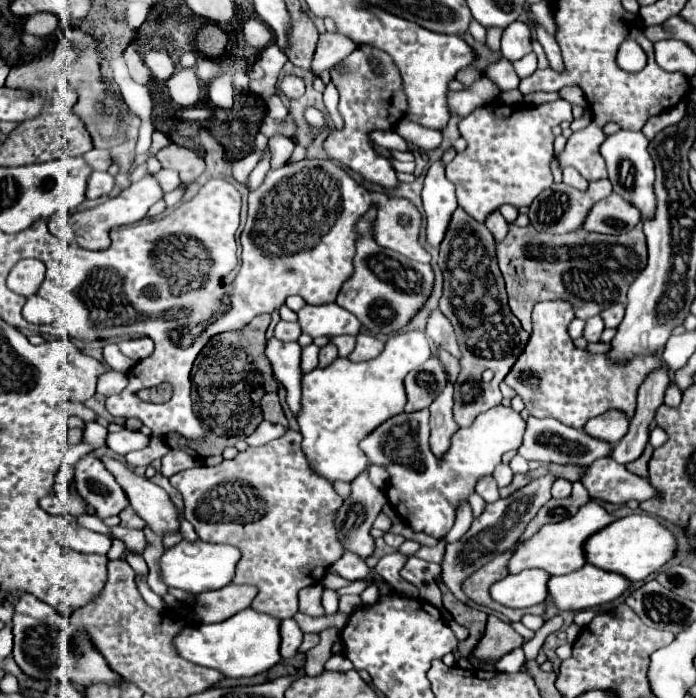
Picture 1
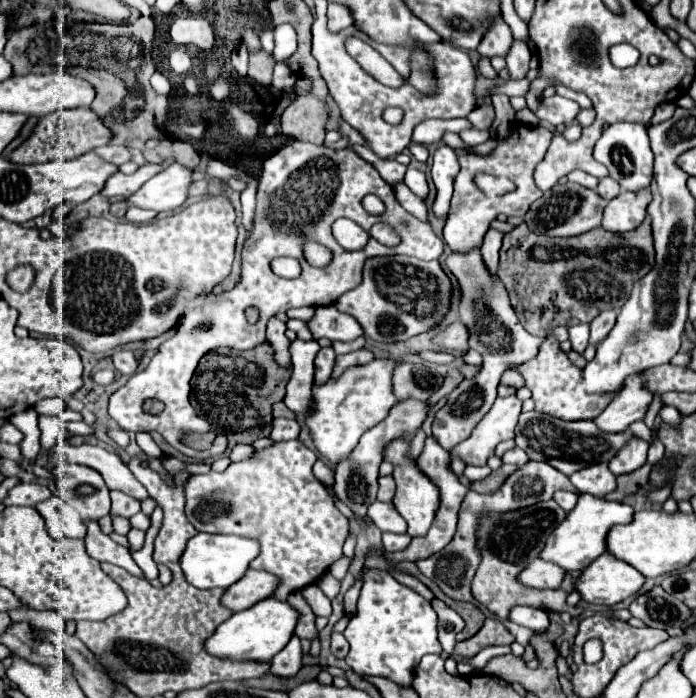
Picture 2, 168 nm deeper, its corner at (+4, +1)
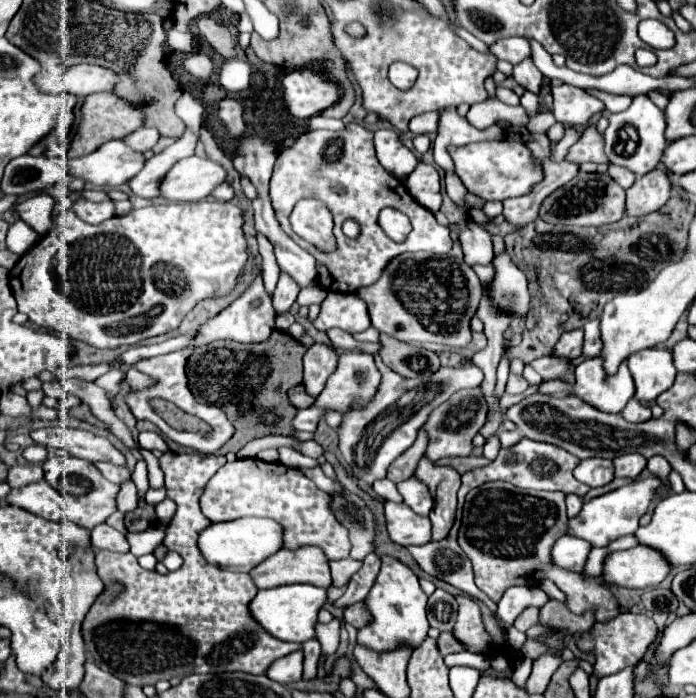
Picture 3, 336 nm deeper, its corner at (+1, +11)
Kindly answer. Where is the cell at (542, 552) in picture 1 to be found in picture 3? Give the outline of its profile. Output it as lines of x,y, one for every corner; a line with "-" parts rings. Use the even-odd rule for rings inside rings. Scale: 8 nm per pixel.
657,476
651,478
641,478
641,480
633,480
631,484
617,488
609,494
597,496
589,502
583,504
583,510
577,518
569,520
569,534
589,540
593,546
609,546
613,540
621,538
621,536
629,536
639,528
639,520
641,516
649,510
649,504
653,500
659,500
659,490
661,490
663,482

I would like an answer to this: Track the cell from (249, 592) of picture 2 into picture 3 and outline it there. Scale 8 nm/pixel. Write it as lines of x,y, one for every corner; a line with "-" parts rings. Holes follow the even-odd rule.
301,546
297,550
281,550
261,566
249,572
257,588
275,588
283,584
315,584
321,588
331,586
329,560
317,546

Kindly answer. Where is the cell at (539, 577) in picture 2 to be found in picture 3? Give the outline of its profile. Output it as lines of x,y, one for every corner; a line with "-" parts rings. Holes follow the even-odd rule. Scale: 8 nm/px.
563,536
553,546
553,562
561,568
567,568
567,570
573,570
573,572
583,572
583,566
587,562
591,548
593,546
583,538

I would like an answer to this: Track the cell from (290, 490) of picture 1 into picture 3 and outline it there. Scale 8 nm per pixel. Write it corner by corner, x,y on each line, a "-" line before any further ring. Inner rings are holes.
235,460
235,462
227,462
209,480
209,484
205,488
205,494
201,498
201,508
203,508
203,514
211,522
227,522
227,520
235,520
235,518
243,518
243,516
273,518
285,528
285,548
289,548
289,550
295,550
295,548
305,546
305,544
313,544
313,546
319,546
327,554
329,560
347,558
349,550
351,550
349,534
345,532
345,528
341,528
341,524
337,524
337,518
333,516
333,512
329,508
329,494
319,490
297,468
287,468
287,466
279,464
279,462
273,462
273,464
263,462
263,460

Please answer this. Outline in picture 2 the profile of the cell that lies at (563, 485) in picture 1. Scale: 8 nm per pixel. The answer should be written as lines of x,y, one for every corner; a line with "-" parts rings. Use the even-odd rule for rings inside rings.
556,490
556,492
554,492
554,500
556,500
566,512
570,512
570,510
574,508
576,498
578,498
578,496
576,496
574,492
568,492
568,490
560,490
560,492

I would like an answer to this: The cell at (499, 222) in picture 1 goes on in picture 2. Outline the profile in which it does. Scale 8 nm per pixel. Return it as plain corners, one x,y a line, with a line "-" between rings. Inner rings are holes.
490,228
490,230
486,232
484,242
482,242
482,248
480,248
482,258
484,258
484,262
486,262
486,266
488,266
488,270
490,270
492,274
496,274
496,266
498,266
498,250
500,250
500,244
502,244
502,236
504,236
502,232

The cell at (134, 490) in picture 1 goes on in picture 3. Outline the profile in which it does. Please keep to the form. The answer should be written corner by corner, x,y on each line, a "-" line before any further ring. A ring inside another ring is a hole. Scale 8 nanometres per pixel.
49,426
31,430
29,434
35,444
51,446
51,448
63,448
75,458
83,458
89,462
97,460
109,460
113,464
125,464
123,454
101,436
95,436
93,432
79,430
79,428
67,428
67,426

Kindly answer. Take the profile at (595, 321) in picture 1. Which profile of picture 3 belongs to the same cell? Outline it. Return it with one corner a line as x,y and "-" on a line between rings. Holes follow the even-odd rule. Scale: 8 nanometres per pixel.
583,330
565,332
565,336
561,336
561,340
555,344
553,356
575,360
581,356
581,348
583,348

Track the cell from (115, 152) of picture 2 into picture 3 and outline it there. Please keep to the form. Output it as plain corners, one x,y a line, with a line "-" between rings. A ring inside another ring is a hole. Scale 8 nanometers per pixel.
139,128
137,132
133,132
133,134
129,134
129,138
123,138
131,148
135,148
137,152
147,152
147,150
151,150
155,144
157,144
157,140
161,138
161,134
155,130
155,128

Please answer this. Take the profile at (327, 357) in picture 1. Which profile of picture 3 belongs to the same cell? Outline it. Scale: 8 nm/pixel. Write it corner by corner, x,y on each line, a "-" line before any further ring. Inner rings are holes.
313,344
307,350
307,354
303,356
303,364
305,364
303,384
309,392
309,396
317,398
323,392
327,378
337,368
337,354
333,348
329,348
325,344

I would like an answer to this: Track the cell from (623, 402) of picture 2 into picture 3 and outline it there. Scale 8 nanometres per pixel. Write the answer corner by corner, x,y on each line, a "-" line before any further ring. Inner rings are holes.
649,348
633,354
627,362
635,380
635,398
639,402
653,402
661,392
673,386
675,366
671,352
665,348

